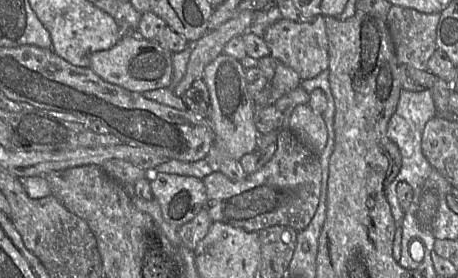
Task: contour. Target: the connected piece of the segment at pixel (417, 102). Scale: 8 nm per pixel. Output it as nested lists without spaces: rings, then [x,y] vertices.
[[[402,89],[399,101],[396,107],[396,111],[390,117],[387,124],[387,135],[399,148],[402,163],[400,170],[395,179],[389,184],[386,190],[386,196],[390,205],[391,214],[396,223],[396,231],[393,242],[393,258],[398,262],[401,256],[401,242],[402,242],[402,221],[404,218],[404,212],[400,208],[400,204],[397,197],[397,185],[398,183],[405,181],[411,188],[420,188],[423,185],[420,180],[427,180],[425,177],[415,178],[413,175],[415,169],[421,169],[419,164],[419,150],[420,139],[422,139],[422,133],[426,123],[432,118],[437,116],[437,110],[433,101],[431,89],[425,89],[423,91],[410,91]]]

